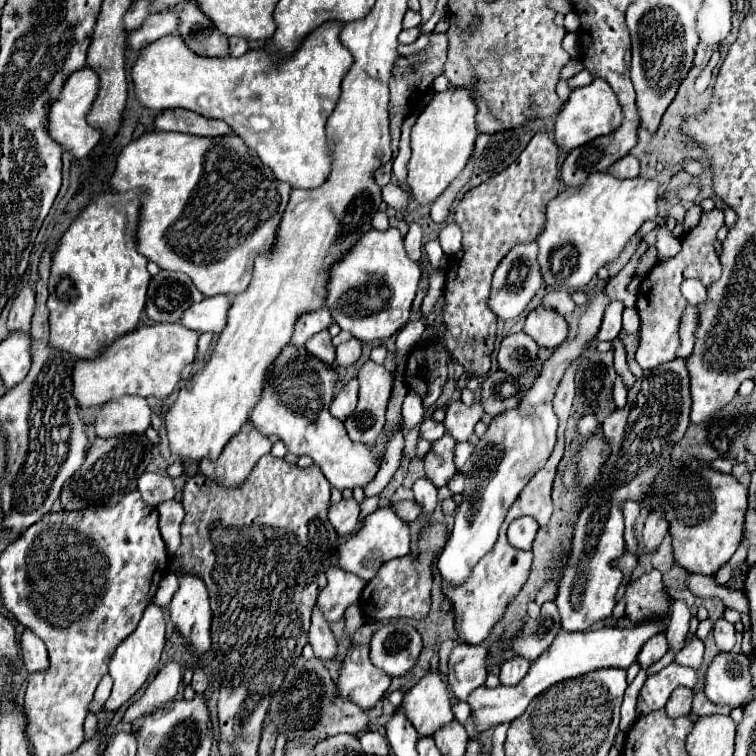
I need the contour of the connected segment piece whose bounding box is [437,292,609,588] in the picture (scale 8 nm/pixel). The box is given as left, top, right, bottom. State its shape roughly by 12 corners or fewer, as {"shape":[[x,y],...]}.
{"shape":[[603,292],[577,336],[543,364],[515,410],[475,448],[455,528],[437,568],[461,586],[491,550],[511,502],[555,446],[551,398]]}

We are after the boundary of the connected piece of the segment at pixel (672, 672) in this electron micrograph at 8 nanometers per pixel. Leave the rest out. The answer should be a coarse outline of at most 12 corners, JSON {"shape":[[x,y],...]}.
{"shape":[[675,662],[651,674],[641,688],[639,714],[665,706],[677,686],[693,690],[699,676]]}

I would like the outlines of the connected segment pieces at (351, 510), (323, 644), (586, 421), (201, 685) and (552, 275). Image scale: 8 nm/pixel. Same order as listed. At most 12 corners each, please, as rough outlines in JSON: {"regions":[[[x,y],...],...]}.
{"regions":[[[341,500],[329,508],[329,522],[341,536],[357,530],[359,504]],[[319,606],[307,638],[317,658],[333,658],[337,644]],[[593,414],[579,420],[577,432],[583,438],[595,436],[597,424]],[[201,668],[195,670],[191,686],[195,692],[205,692],[209,684]],[[595,172],[547,206],[549,288],[583,288],[645,220],[657,182]]]}

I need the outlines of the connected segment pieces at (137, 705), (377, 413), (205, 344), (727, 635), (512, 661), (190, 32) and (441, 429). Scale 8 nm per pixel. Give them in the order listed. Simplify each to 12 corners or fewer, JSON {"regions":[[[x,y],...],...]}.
{"regions":[[[171,660],[155,674],[123,720],[153,714],[175,698],[181,664]],[[367,360],[359,402],[343,426],[373,446],[385,426],[393,374]],[[203,333],[198,339],[195,362],[205,362],[204,354],[211,343],[213,333]],[[723,620],[715,622],[713,636],[721,652],[735,646],[735,628]],[[521,656],[505,660],[499,680],[505,686],[527,674],[531,662]],[[197,2],[179,14],[179,34],[201,56],[227,56],[219,34]],[[433,416],[421,422],[421,438],[433,442],[445,434],[445,424]]]}

